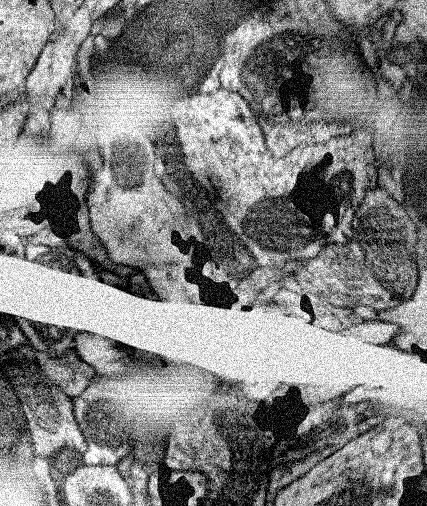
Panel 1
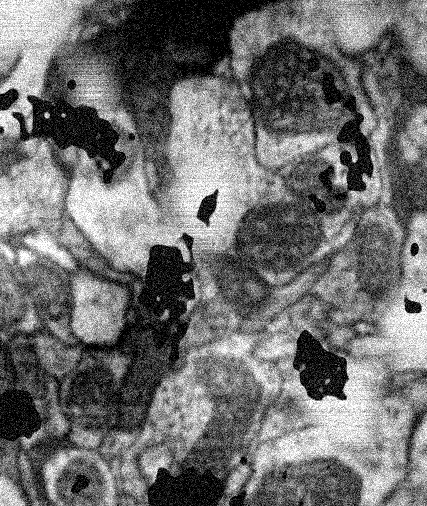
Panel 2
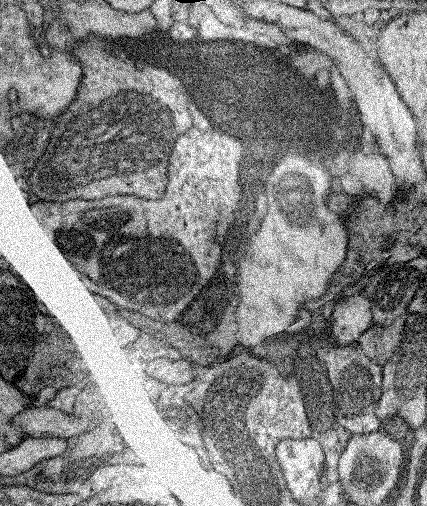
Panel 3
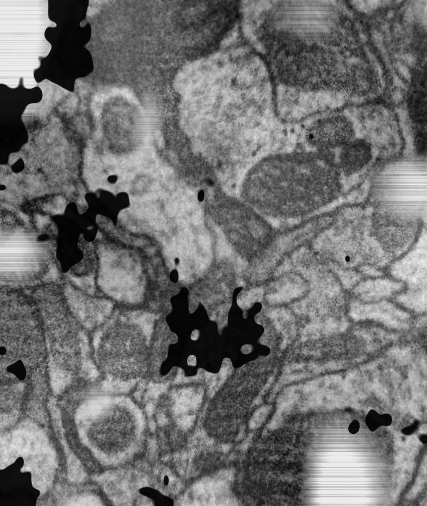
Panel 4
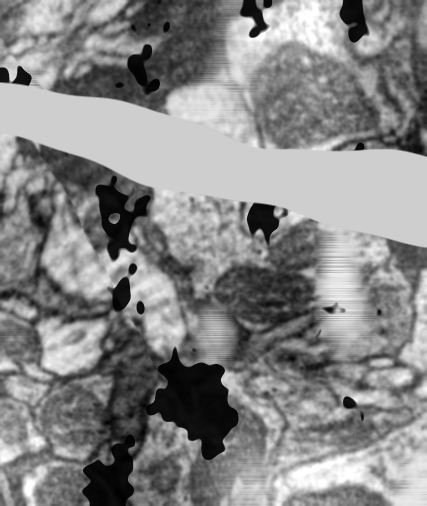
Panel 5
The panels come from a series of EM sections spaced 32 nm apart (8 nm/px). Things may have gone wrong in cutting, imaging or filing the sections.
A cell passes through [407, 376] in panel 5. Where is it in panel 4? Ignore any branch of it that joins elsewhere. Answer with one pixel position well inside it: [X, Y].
[374, 290]

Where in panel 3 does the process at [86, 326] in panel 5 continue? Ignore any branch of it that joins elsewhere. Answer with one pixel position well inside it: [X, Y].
[352, 318]

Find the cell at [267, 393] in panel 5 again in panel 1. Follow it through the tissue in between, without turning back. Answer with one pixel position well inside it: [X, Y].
[259, 386]

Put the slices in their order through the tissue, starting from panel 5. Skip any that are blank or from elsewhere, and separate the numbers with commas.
5, 2, 4, 3, 1

